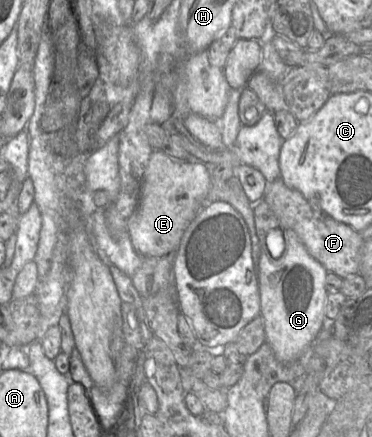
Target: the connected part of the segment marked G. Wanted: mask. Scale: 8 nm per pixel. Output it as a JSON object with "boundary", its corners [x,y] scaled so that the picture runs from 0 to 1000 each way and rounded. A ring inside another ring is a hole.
{"boundary":[[[707,492],[696,499],[710,540],[747,524],[761,526],[763,535],[766,572],[750,593],[726,597],[699,558],[694,650],[715,783],[750,826],[782,831],[847,778],[868,746],[879,677],[874,638],[882,620],[828,579],[793,529],[755,524],[737,494]],[[731,627],[745,634],[742,648],[723,643]]]}

